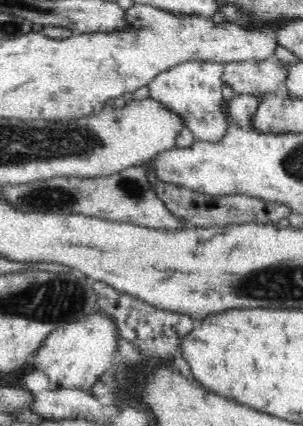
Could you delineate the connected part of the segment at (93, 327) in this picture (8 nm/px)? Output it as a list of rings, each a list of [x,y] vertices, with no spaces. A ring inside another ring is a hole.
[[[94,312],[82,320],[66,323],[54,329],[45,338],[42,346],[32,356],[28,367],[41,370],[49,380],[49,388],[84,389],[91,387],[99,376],[114,363],[117,350],[117,326],[104,312]]]

